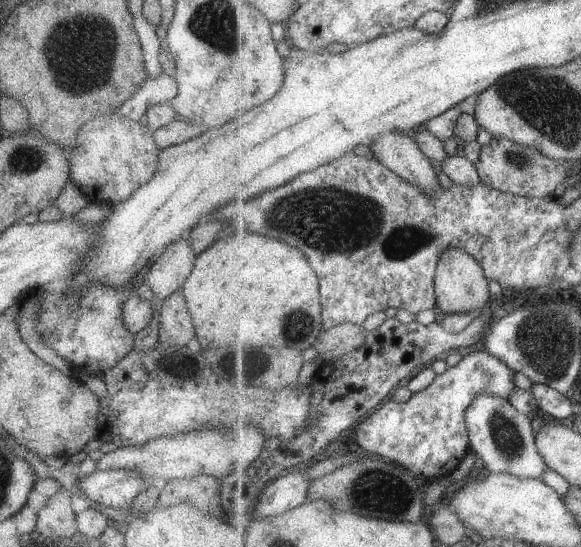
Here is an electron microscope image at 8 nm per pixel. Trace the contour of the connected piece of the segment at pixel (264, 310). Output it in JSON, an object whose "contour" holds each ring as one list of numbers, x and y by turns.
{"contour":[[258,233,231,234,196,256,189,277,179,290,186,303,201,351,229,346,280,347,307,350,323,332,319,276,307,256,285,242]]}

